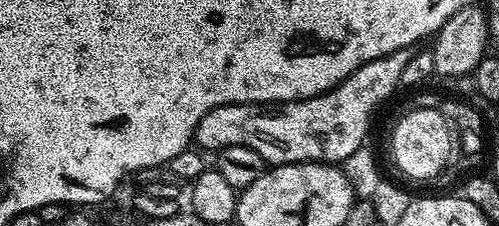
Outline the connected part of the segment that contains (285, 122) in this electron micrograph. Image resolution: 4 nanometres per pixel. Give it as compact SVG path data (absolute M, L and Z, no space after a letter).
M412 48L394 50L374 62L366 62L336 88L308 100L286 100L269 104L219 104L198 122L194 144L197 149L215 154L226 146L250 146L258 150L269 165L339 165L365 143L368 123L383 100L400 88L402 69L410 62Z

